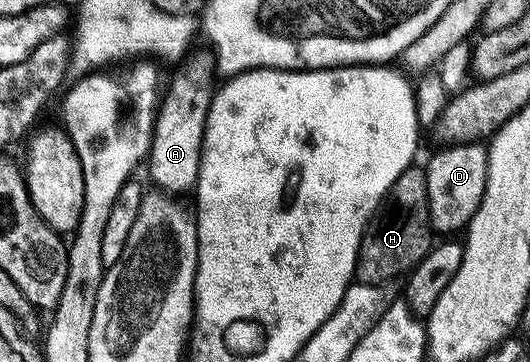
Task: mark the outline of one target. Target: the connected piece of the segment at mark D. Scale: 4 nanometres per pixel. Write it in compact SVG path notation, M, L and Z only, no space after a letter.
M467 144L465 146L446 146L439 154L430 158L430 163L425 163L424 169L428 180L428 200L430 201L430 225L442 236L450 236L453 230L461 231L469 227L472 216L480 208L480 200L486 191L486 163L488 150L482 144Z

